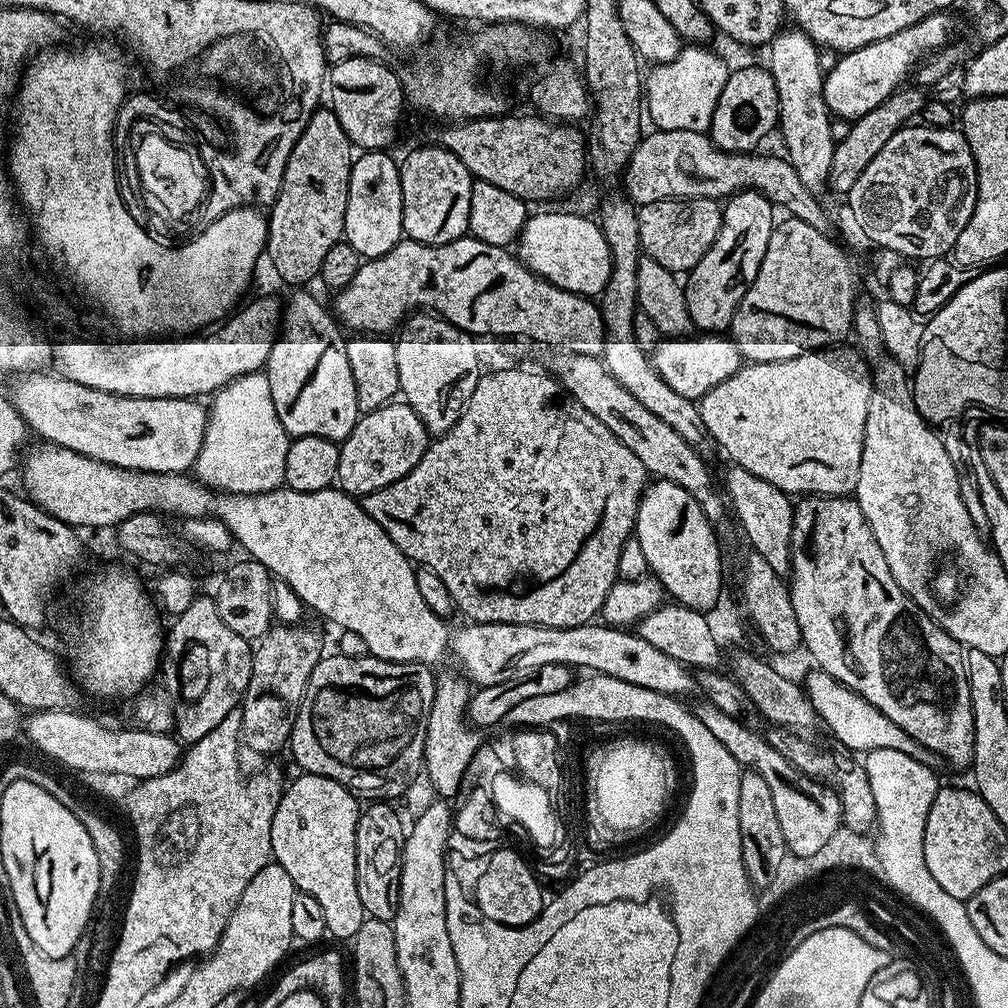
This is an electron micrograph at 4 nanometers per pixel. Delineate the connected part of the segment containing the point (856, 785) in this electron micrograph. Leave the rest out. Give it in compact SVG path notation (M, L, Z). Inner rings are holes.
M769 727L766 732L766 739L770 746L776 748L778 753L787 762L792 763L798 771L813 778L819 778L819 781L837 790L840 796L840 805L843 808L843 827L856 833L871 833L875 829L877 818L877 803L874 802L874 792L870 787L869 776L865 772L863 763L856 763L847 755L842 757L834 752L824 748L816 748L812 752L812 744L807 740L807 735L791 728Z

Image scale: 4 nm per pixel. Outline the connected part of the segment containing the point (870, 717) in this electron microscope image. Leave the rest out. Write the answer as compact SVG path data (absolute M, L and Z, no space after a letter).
M812 670L812 673L802 680L802 687L808 694L809 702L814 706L819 723L825 724L840 739L841 746L849 748L849 750L844 749L849 753L867 754L874 750L898 750L901 754L910 754L910 758L922 762L927 768L936 770L941 767L942 761L938 754L934 754L932 750L926 750L922 742L914 742L914 738L910 738L910 734L902 730L902 726L890 722L890 718L886 718L882 710L866 702L866 698L862 698L845 684L839 684L830 674Z

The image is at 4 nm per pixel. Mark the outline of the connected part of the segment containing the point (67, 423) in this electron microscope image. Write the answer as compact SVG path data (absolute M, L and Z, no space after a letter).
M41 370L38 372L29 372L21 375L15 381L12 392L10 391L10 399L16 407L16 412L28 423L29 429L33 433L40 435L41 441L56 444L60 448L69 448L78 454L86 454L86 458L94 458L98 462L106 462L110 466L118 466L126 470L138 470L139 472L161 472L162 474L184 474L189 470L195 469L196 459L202 450L202 442L206 438L206 430L208 429L208 414L209 409L204 408L199 399L183 396L182 398L142 398L141 396L119 396L118 394L110 394L106 390L94 390L82 386L78 382L70 382L66 378L55 374L49 374L47 371Z

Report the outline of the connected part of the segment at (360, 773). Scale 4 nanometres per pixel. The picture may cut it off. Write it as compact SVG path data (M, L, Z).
M339 654L325 655L318 662L318 666L314 666L314 674L310 674L310 682L306 686L304 700L300 704L300 713L296 715L296 724L292 727L290 749L292 748L292 756L296 759L297 766L307 775L325 776L331 780L337 780L344 788L349 788L353 794L359 794L361 797L372 796L368 798L376 802L395 801L395 796L402 795L415 782L416 775L421 775L422 772L426 730L436 693L437 677L432 676L432 672L433 669L426 664L399 664L393 660L380 660L371 654L362 658L346 658Z

